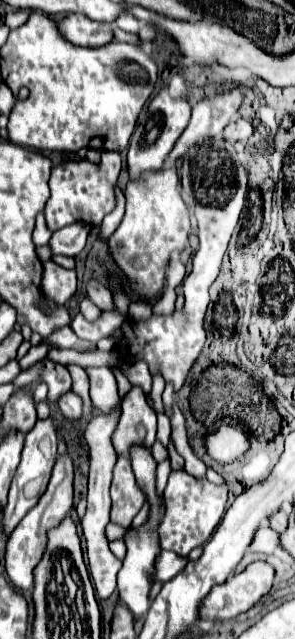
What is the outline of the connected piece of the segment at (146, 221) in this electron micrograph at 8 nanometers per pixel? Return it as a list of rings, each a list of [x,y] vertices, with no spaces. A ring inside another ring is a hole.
[[[175,167],[147,171],[139,179],[131,179],[123,193],[127,207],[121,225],[109,237],[111,253],[127,281],[131,281],[131,289],[135,289],[143,299],[155,299],[165,285],[167,261],[173,251],[181,251],[185,247],[191,229],[189,213],[181,199],[181,183]]]

